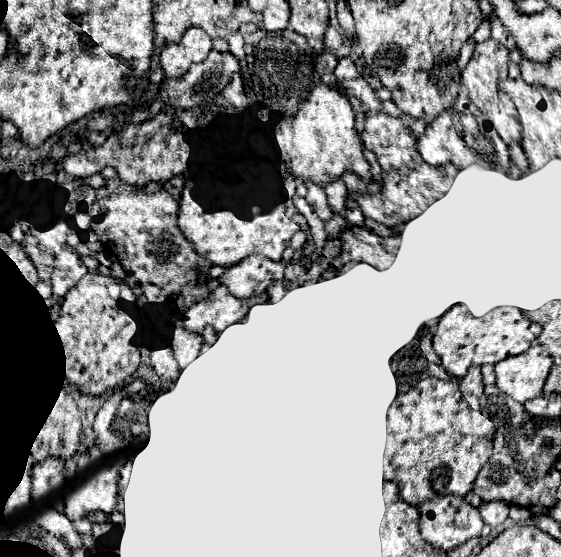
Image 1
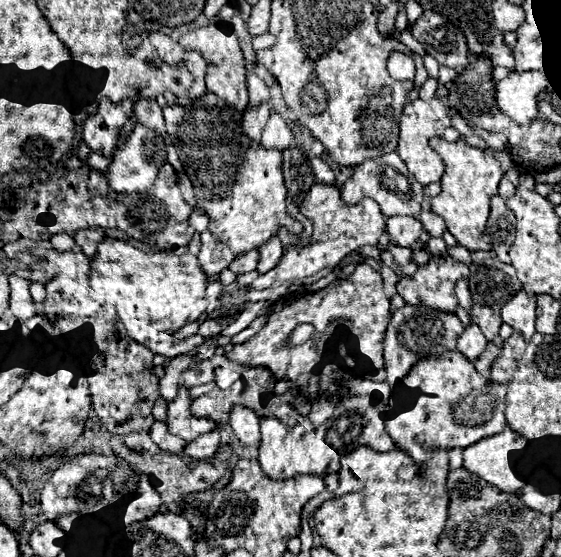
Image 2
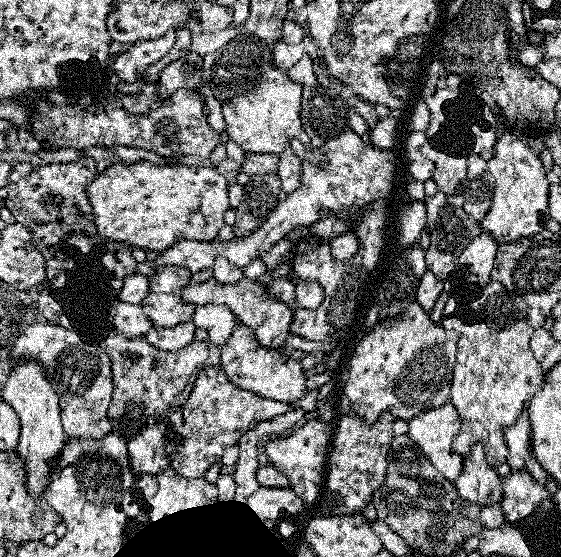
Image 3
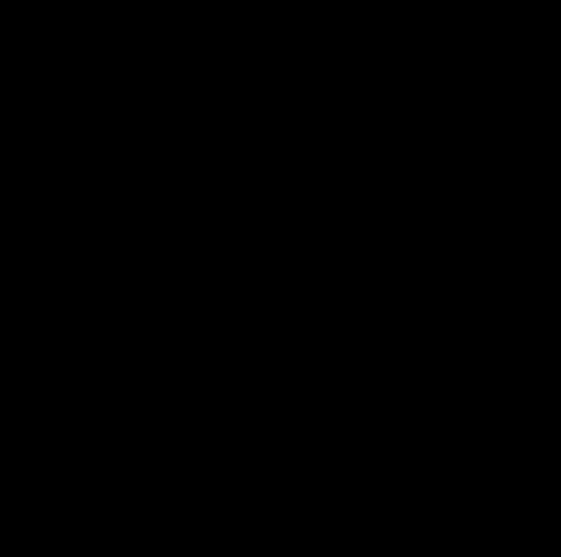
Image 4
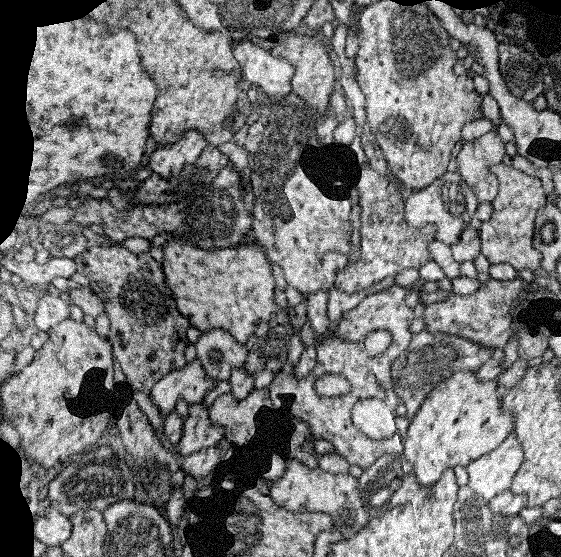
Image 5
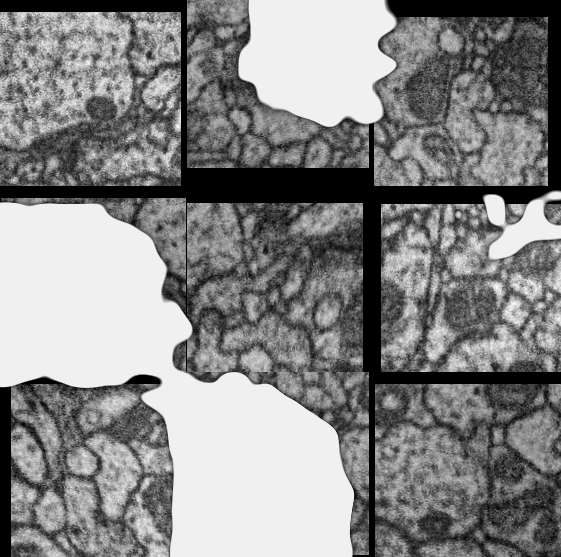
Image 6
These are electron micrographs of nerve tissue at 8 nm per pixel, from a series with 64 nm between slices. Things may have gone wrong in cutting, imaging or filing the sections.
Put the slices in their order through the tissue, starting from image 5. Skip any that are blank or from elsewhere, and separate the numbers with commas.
5, 1, 2, 6, 3

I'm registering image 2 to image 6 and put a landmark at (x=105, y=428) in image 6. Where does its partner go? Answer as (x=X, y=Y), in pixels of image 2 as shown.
(x=72, y=498)

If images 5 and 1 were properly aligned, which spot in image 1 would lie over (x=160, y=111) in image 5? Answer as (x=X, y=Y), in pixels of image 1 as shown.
(x=159, y=10)

